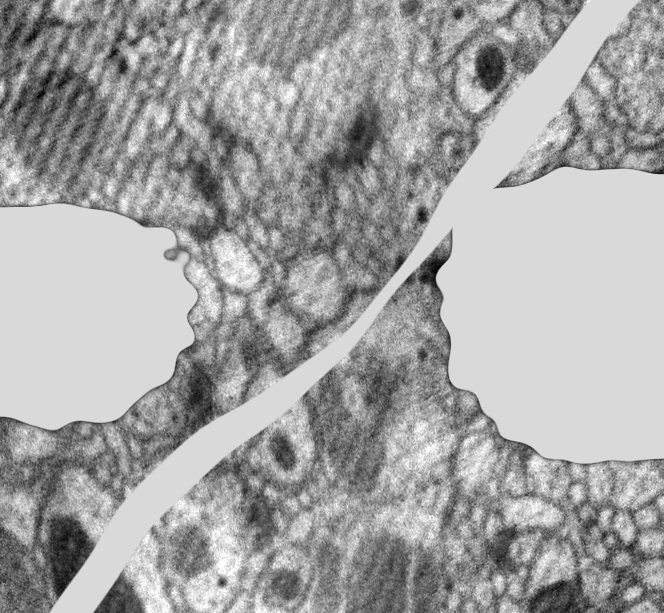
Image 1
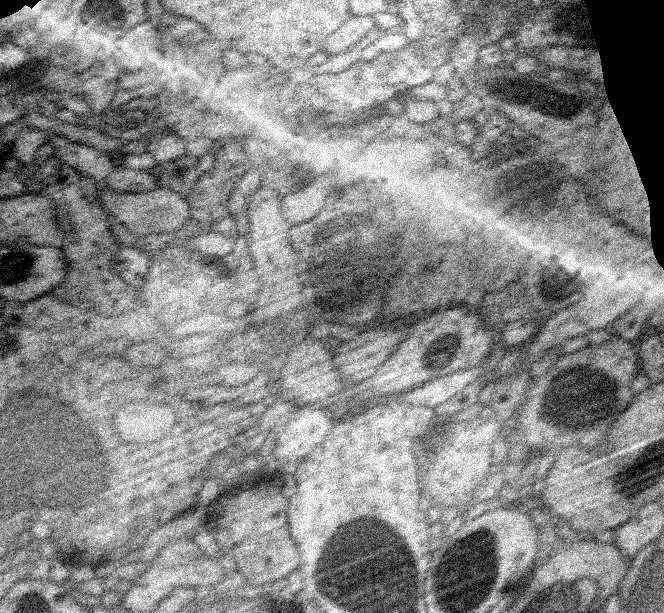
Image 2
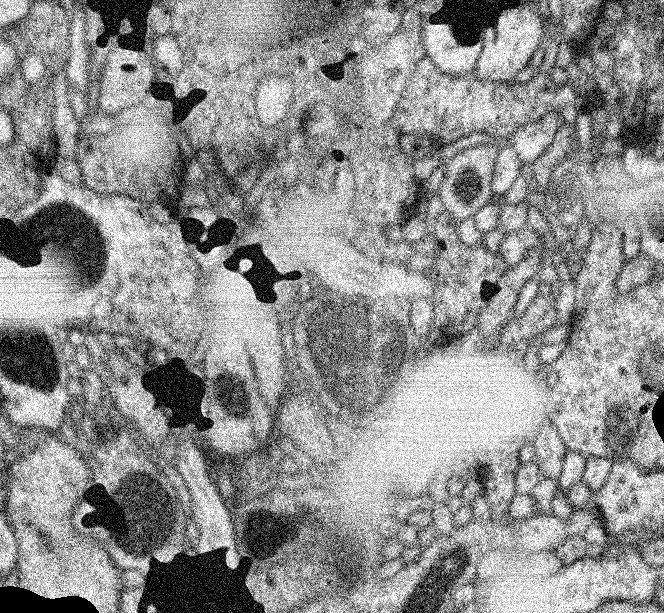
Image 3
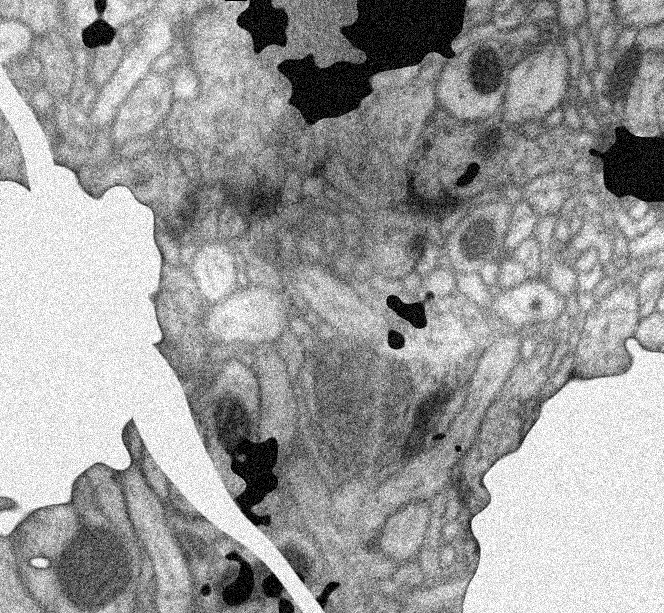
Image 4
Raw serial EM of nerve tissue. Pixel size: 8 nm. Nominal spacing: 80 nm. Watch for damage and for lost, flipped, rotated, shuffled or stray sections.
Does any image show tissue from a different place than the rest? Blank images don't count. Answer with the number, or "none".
none

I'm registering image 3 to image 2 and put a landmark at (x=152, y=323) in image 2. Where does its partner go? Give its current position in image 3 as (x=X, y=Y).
(x=364, y=142)

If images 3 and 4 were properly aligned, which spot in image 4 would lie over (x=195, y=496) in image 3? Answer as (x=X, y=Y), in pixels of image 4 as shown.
(x=158, y=553)

